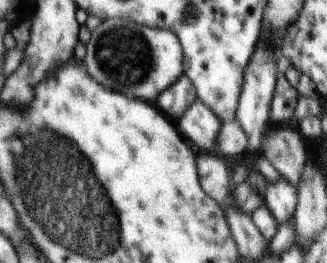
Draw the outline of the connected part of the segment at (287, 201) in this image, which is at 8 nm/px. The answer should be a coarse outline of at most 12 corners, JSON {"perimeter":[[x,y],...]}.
{"perimeter":[[281,176],[265,182],[264,202],[279,224],[293,219],[297,187]]}

